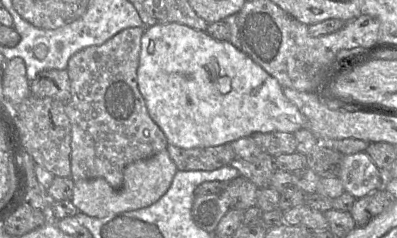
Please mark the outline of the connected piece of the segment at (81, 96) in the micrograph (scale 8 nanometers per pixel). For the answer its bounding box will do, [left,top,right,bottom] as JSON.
[65,27,168,189]

